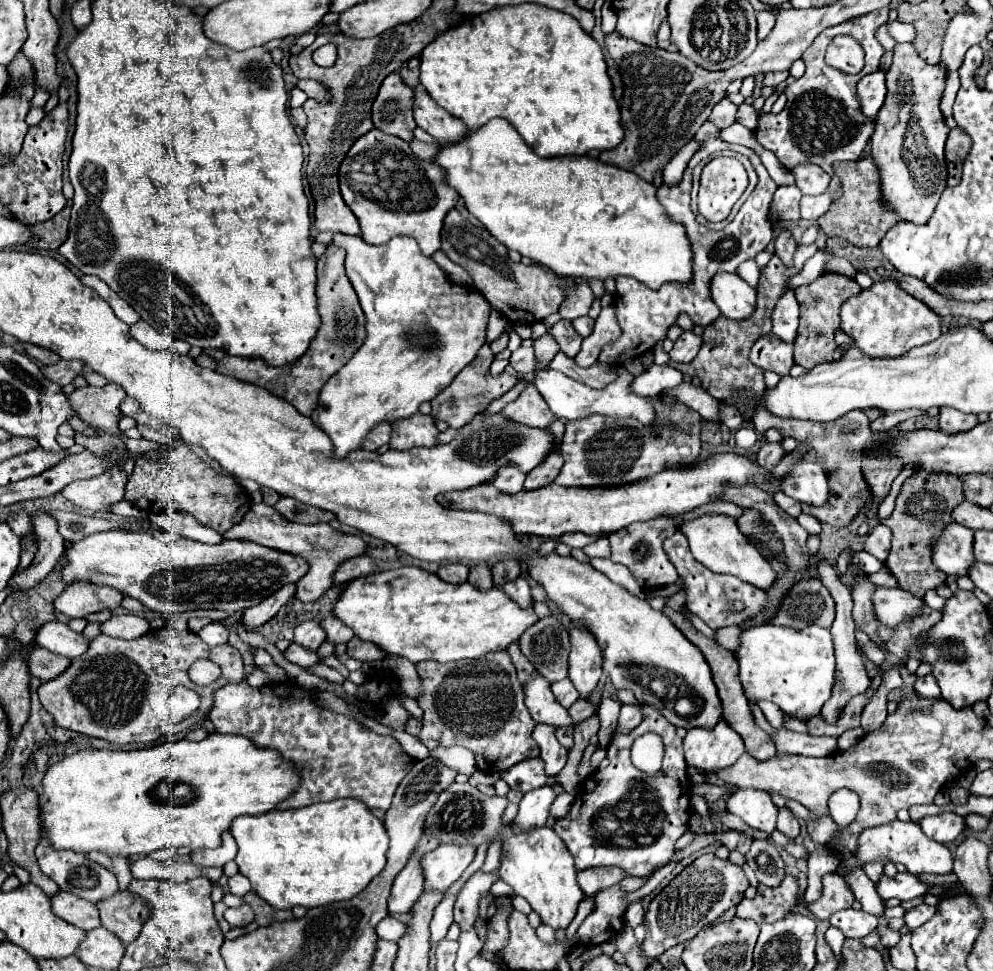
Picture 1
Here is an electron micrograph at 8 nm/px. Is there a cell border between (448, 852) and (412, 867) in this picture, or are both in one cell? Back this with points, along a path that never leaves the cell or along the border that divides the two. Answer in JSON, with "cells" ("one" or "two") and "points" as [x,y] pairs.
{"cells":"two","points":[[424,891],[424,873],[423,870],[420,868],[420,860],[423,860],[423,857],[428,852],[435,850],[437,847],[440,847],[440,844]]}

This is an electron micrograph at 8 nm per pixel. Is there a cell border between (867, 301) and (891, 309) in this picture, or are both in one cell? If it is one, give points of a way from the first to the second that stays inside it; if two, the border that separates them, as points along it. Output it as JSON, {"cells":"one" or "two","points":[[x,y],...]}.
{"cells":"one","points":[[879,305]]}

